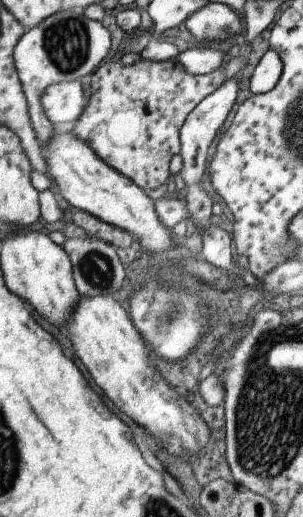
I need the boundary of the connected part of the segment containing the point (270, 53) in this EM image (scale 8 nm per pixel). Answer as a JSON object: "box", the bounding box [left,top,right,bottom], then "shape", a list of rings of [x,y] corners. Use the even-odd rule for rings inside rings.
{"box":[249,50,282,95],"shape":[[[267,50],[253,69],[249,79],[249,91],[253,95],[262,94],[273,89],[279,79],[282,63],[275,50]]]}

